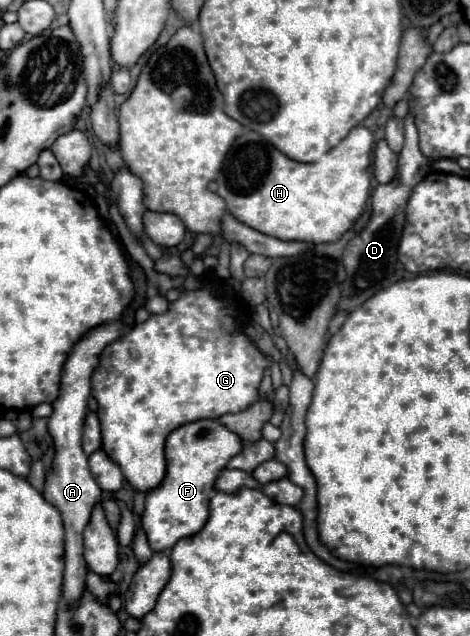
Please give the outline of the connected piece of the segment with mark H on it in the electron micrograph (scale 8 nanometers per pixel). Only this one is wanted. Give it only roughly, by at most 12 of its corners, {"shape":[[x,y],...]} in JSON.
{"shape":[[366,126],[318,162],[260,134],[230,148],[218,194],[246,226],[336,242],[370,194]]}

